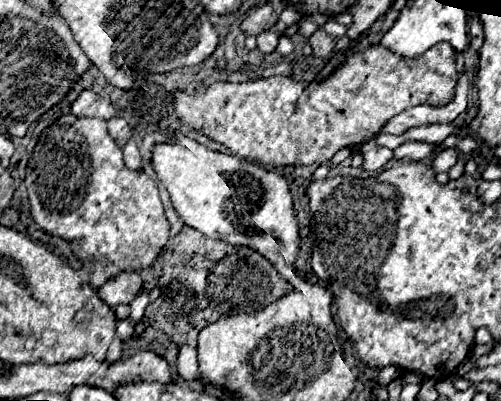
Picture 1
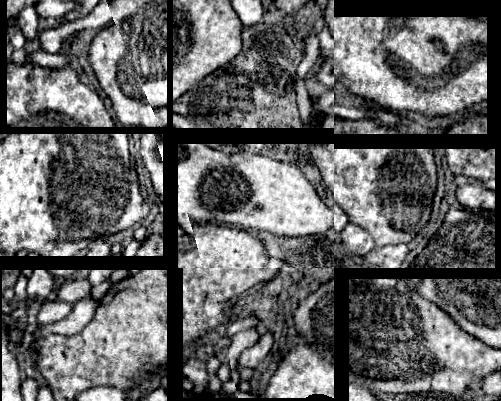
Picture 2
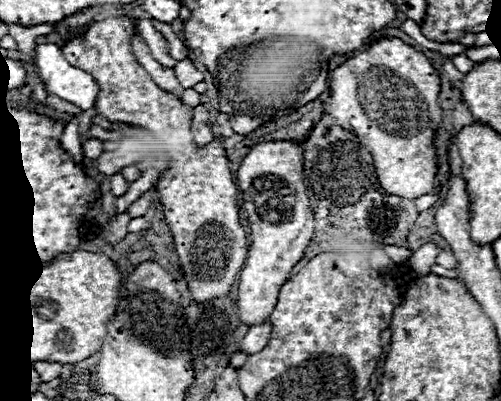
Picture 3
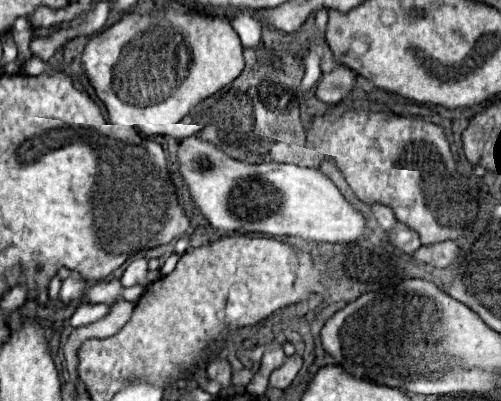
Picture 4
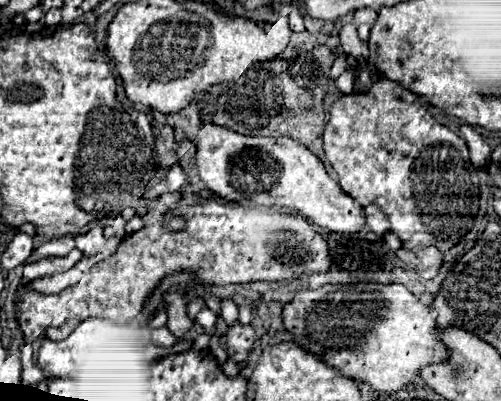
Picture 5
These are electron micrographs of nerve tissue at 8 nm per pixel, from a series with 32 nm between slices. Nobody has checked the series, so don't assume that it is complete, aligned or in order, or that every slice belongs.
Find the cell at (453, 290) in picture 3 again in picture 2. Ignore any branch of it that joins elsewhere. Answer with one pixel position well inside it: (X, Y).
(413, 57)

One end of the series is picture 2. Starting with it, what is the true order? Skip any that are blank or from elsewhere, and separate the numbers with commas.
2, 4, 1, 5, 3

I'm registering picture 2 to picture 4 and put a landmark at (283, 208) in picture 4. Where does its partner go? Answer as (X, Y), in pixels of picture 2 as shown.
(256, 200)

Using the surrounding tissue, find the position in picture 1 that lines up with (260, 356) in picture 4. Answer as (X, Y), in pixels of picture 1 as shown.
(279, 43)

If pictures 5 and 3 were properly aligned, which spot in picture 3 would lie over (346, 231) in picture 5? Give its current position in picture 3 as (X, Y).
(240, 305)

